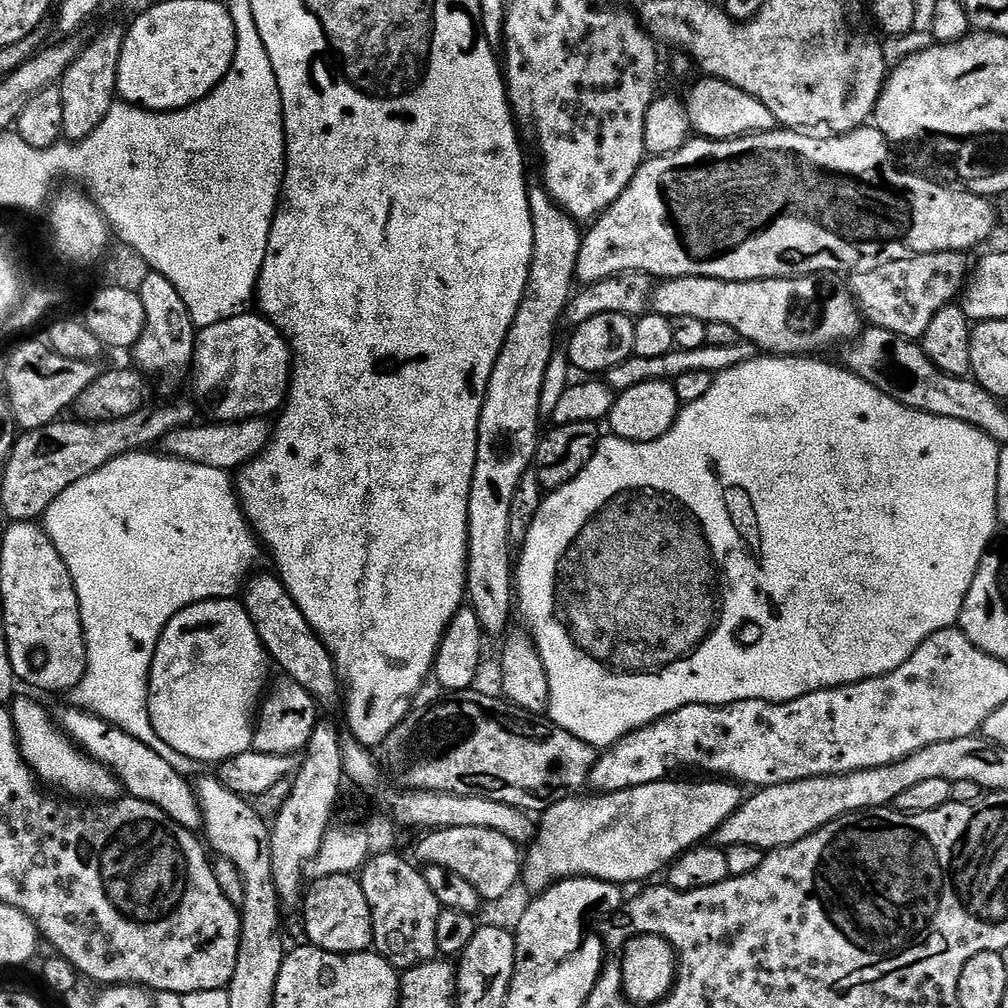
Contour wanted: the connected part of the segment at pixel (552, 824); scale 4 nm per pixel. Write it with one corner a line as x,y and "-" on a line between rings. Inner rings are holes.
676,778
549,803
544,825
539,825
533,848
526,852
523,886
539,894
556,881
574,876
593,876
628,886
631,880
644,880
664,867
665,871
685,852
707,841
741,806
741,789
727,779
704,780
701,784
672,779

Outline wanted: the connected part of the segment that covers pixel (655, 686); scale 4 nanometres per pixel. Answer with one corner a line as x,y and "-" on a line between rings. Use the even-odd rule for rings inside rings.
797,354
794,356
756,356
753,360
733,363
725,372
719,373
716,380
704,396
697,398
693,404
685,403
676,424
666,434
656,440
627,440
615,434
608,434
596,445
596,451
588,460
588,465
580,473
568,480
558,489
549,491
548,497
540,504
540,509
532,516
532,525
524,536
524,549
519,549
518,563
514,568
514,596
518,601
518,612
524,615
526,623
532,627
531,635
544,669
550,682
550,717
552,724
566,730
597,750
611,748
626,734
652,724
658,718
670,714
687,704
727,704
741,698
771,698
777,702
793,700
795,696
803,696
806,690
830,688
845,682
851,682
865,674
883,674
897,668
902,661
907,660
916,647
929,636
955,625
961,619
964,611
964,599
974,582
974,574
978,574
978,566
984,561
990,545
997,539
996,523
1000,516
996,513
998,505
998,489
996,483
1000,477
999,443
992,441
993,437
982,428
969,424
954,416
937,416
935,412
911,408
900,400
895,400
888,392
883,392
876,384
871,384
867,375
859,371
831,364
828,360
815,360
812,354

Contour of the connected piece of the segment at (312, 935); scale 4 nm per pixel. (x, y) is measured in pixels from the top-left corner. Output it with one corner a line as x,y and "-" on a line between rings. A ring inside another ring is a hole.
328,875
317,879
314,890
306,900
304,928
311,947
330,953
348,955
367,951
373,940
372,907
355,875

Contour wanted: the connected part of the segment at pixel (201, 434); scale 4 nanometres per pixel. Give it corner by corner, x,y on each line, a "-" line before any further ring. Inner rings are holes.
249,418
246,420
234,420
231,422
215,422
216,424
204,424
201,428
196,428
197,426
185,426
182,428
176,428
170,434
166,434
162,441
162,448
167,455
177,456
179,460
193,460
194,462
198,462
199,464
209,464
211,468
223,468
225,470
233,470
232,468
239,469
241,466
247,465
249,462
256,459
257,456
260,455
261,452
264,451
265,448
268,447
270,443
270,424
267,424
267,419
264,418

